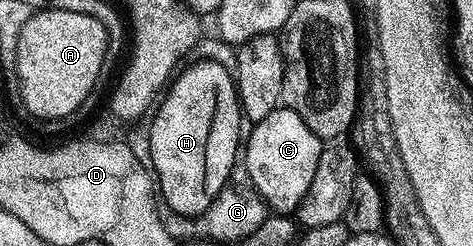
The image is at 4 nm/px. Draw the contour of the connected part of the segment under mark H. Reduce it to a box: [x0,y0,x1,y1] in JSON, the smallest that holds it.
[148,63,243,217]

